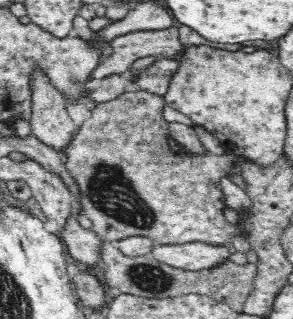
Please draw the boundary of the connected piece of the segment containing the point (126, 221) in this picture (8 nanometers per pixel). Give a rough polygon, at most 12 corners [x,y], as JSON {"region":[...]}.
{"region":[[159,95],[98,103],[62,150],[98,240],[228,246],[220,180]]}

